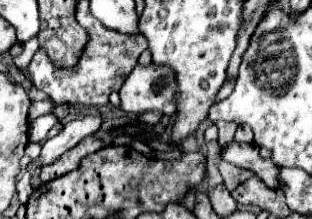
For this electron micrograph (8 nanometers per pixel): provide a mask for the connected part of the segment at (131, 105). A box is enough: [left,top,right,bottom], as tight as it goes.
[120,65,176,115]

